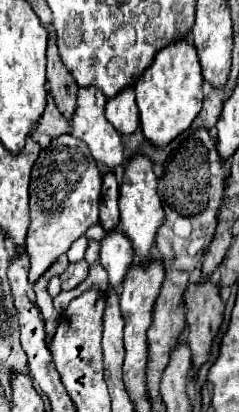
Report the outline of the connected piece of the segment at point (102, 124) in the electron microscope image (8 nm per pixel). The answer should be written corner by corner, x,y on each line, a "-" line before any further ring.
96,86
78,88
76,110
72,116
72,136
84,140
90,148
94,160
106,170
114,170
118,164
124,164
120,134
108,118
104,116
106,96

